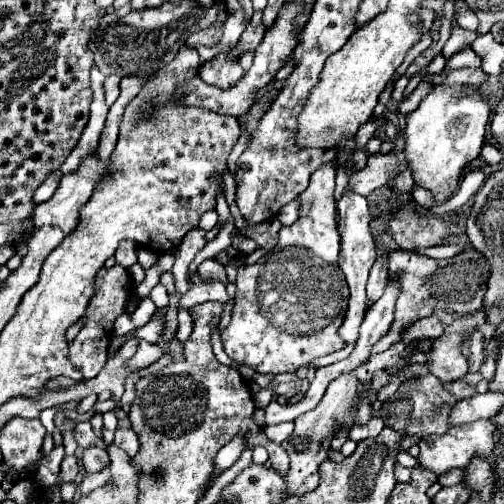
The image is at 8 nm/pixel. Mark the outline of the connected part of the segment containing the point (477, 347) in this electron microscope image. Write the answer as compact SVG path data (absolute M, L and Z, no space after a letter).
M474 331L470 337L470 357L468 357L468 371L476 373L482 365L486 353L484 353L484 335L480 331Z

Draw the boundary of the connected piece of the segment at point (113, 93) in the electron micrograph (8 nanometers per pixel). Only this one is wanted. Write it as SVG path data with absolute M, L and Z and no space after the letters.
M116 75L106 77L104 93L106 93L106 103L112 105L120 95L120 77Z

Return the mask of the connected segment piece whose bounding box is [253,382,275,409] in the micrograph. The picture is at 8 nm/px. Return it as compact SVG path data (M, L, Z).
M273 382L267 388L261 389L253 396L256 409L265 409L273 398L275 385Z

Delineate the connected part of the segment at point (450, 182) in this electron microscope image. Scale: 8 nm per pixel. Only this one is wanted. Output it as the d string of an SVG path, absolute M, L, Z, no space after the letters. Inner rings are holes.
M434 85L420 107L406 115L404 155L412 171L414 187L430 191L436 203L444 203L448 197L452 197L458 189L466 165L474 161L484 147L488 121L488 93L484 93L482 87ZM458 91L464 91L464 97L454 97Z

